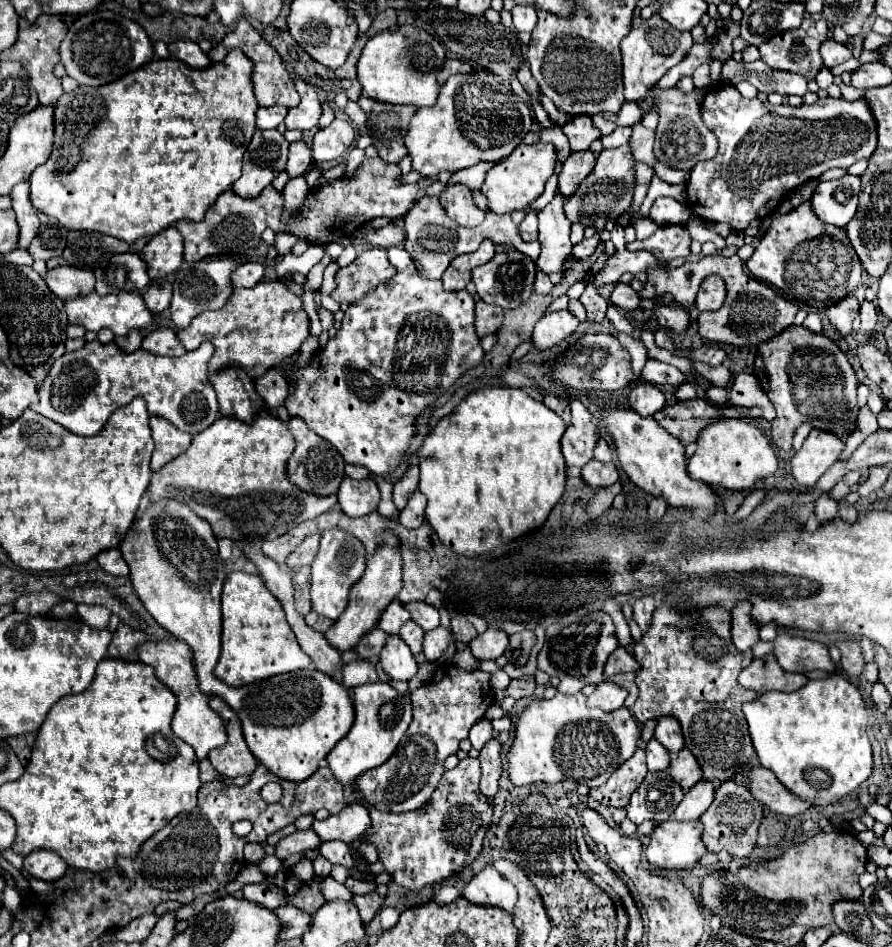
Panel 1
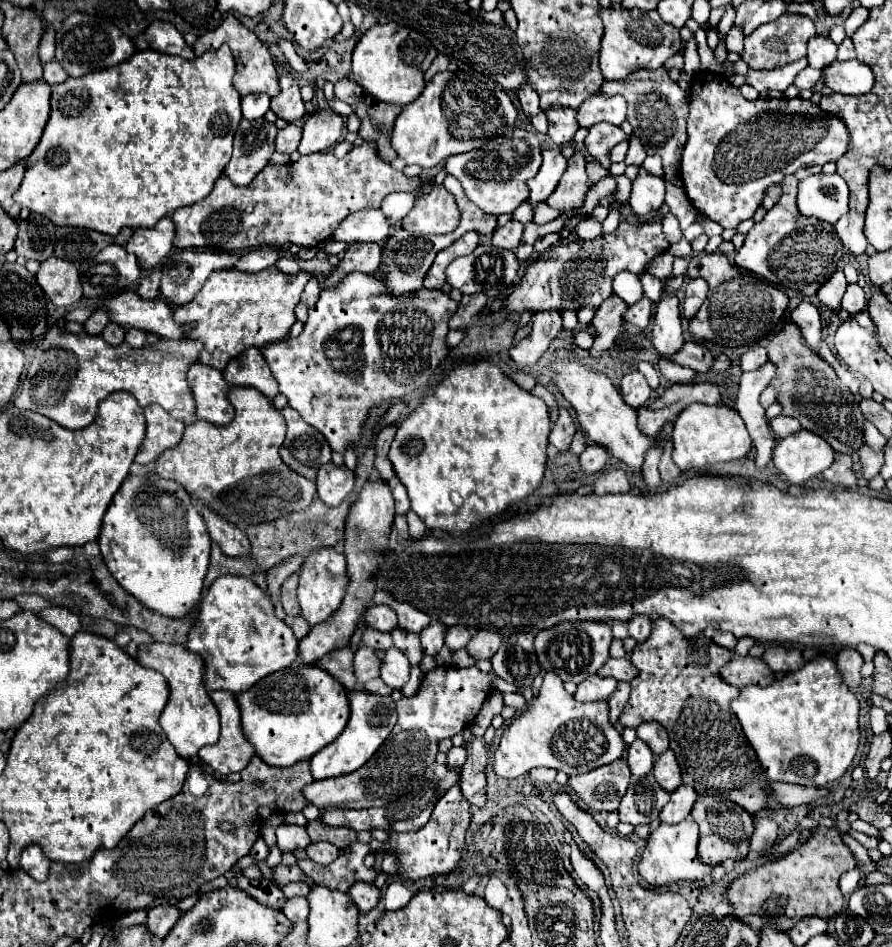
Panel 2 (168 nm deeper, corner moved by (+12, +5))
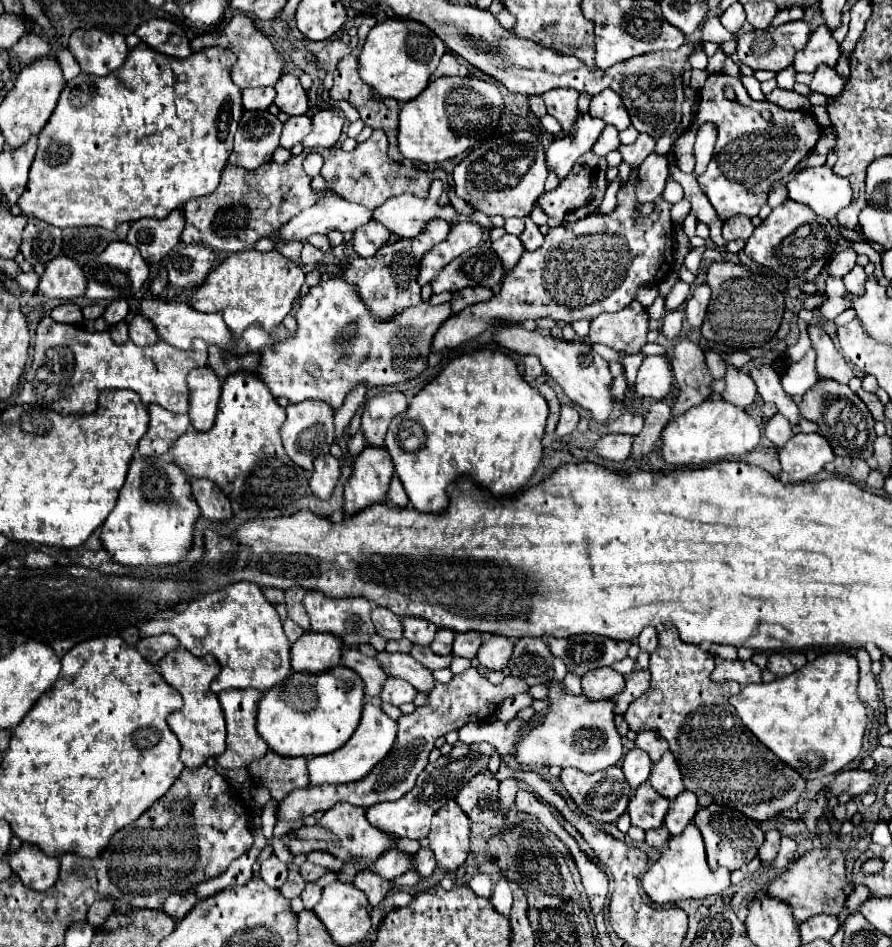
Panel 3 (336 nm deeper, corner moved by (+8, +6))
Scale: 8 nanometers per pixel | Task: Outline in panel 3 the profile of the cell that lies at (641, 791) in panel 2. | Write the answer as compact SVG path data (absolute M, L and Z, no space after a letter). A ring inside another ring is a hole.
M645 782L635 790L633 798L629 800L627 812L631 816L633 826L651 830L651 828L663 826L667 808L669 808L669 800L657 794L649 782Z

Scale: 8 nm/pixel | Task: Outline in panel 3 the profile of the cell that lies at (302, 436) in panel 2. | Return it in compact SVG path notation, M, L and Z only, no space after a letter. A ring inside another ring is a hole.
M321 402L289 404L287 406L287 420L281 426L281 438L283 438L283 448L285 448L287 456L297 466L301 466L305 472L311 472L315 458L329 454L329 448L335 442L331 408L327 408L327 404L321 404Z

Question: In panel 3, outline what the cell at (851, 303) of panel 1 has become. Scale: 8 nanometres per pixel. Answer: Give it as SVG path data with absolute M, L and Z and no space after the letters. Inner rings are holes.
M843 250L843 252L833 256L833 260L831 260L827 270L829 270L829 274L833 278L843 278L855 266L855 260L857 260L857 252L855 250Z

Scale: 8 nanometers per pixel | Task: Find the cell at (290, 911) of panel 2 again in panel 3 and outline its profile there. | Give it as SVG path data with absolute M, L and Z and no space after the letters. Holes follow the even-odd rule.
M309 882L309 884L305 886L303 894L301 894L301 900L303 900L303 906L305 906L307 910L313 910L313 908L315 908L315 904L319 902L319 898L321 898L321 888L319 888L317 884Z

